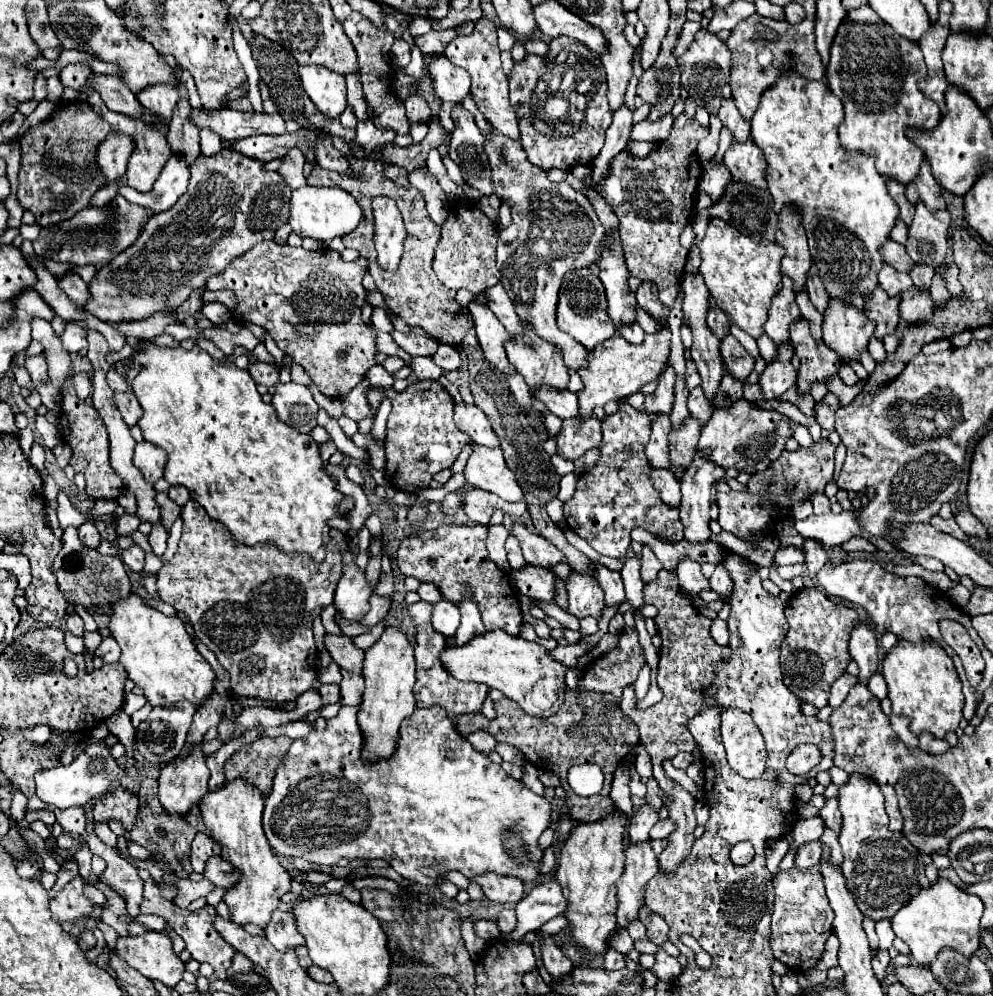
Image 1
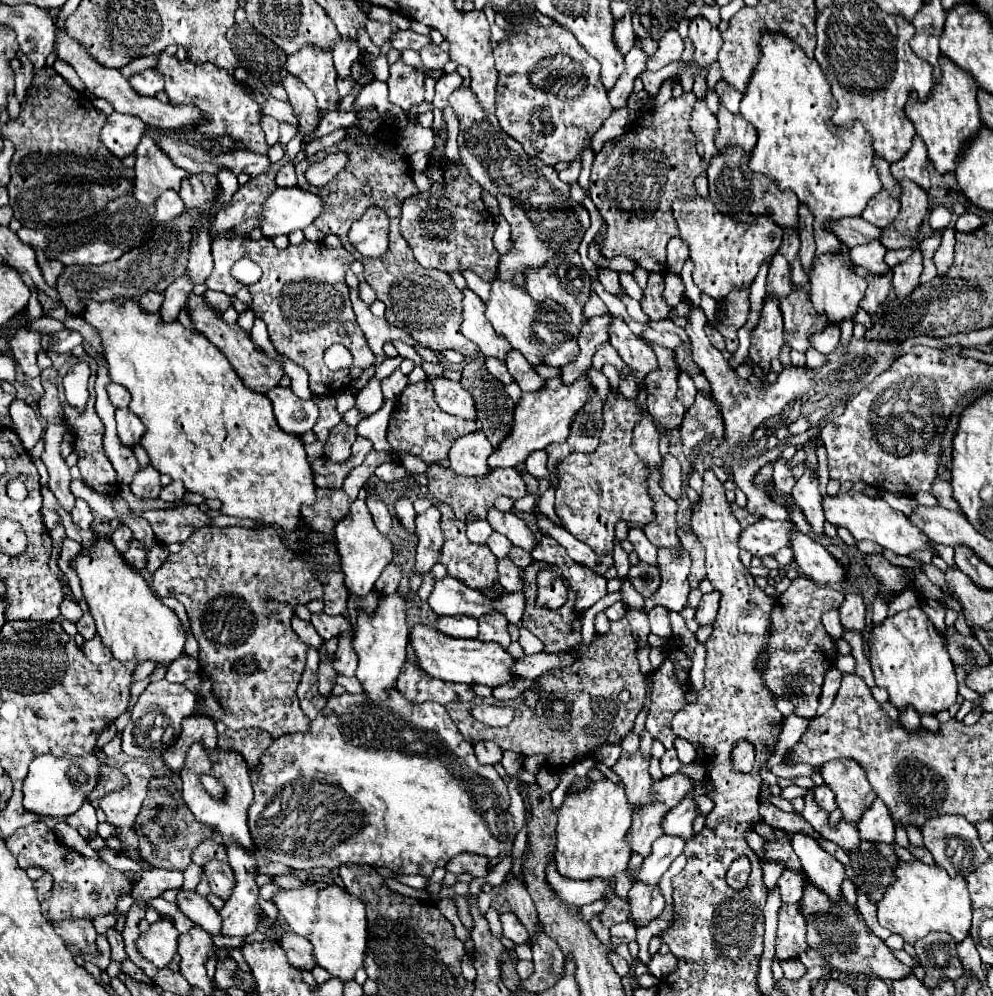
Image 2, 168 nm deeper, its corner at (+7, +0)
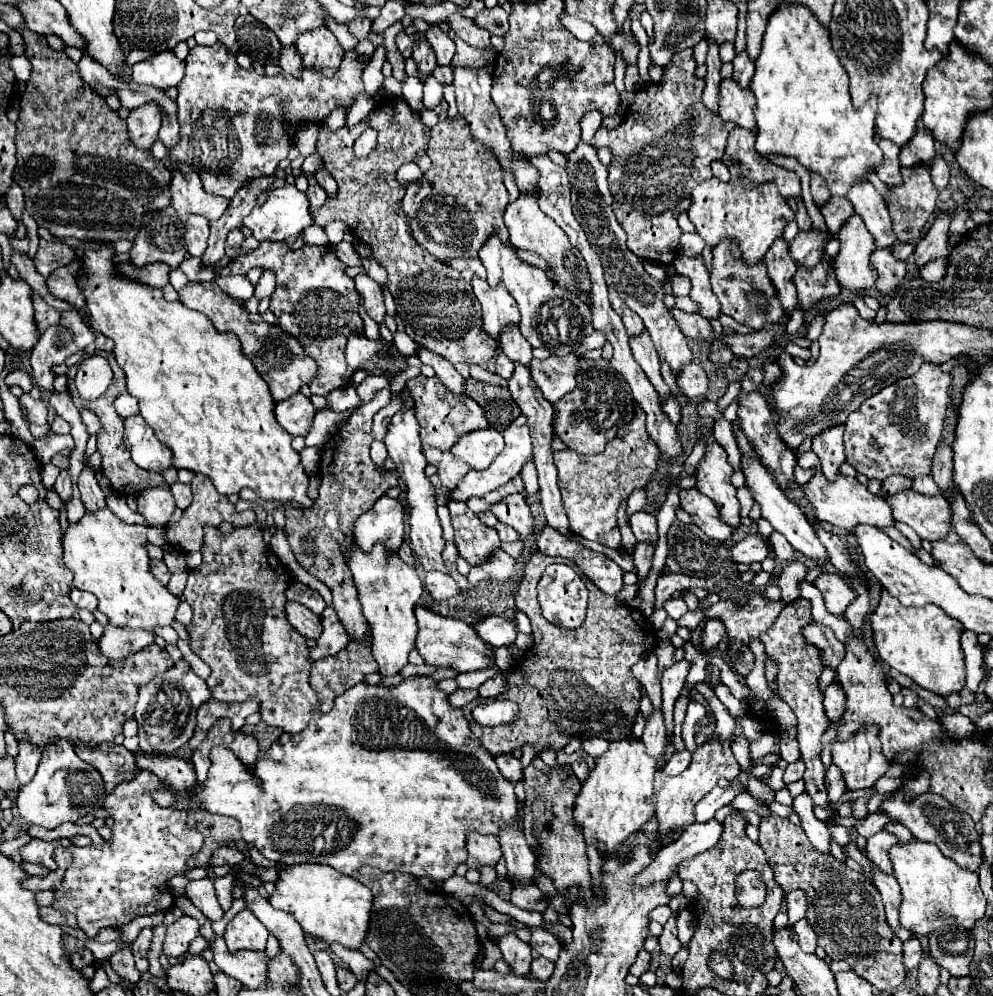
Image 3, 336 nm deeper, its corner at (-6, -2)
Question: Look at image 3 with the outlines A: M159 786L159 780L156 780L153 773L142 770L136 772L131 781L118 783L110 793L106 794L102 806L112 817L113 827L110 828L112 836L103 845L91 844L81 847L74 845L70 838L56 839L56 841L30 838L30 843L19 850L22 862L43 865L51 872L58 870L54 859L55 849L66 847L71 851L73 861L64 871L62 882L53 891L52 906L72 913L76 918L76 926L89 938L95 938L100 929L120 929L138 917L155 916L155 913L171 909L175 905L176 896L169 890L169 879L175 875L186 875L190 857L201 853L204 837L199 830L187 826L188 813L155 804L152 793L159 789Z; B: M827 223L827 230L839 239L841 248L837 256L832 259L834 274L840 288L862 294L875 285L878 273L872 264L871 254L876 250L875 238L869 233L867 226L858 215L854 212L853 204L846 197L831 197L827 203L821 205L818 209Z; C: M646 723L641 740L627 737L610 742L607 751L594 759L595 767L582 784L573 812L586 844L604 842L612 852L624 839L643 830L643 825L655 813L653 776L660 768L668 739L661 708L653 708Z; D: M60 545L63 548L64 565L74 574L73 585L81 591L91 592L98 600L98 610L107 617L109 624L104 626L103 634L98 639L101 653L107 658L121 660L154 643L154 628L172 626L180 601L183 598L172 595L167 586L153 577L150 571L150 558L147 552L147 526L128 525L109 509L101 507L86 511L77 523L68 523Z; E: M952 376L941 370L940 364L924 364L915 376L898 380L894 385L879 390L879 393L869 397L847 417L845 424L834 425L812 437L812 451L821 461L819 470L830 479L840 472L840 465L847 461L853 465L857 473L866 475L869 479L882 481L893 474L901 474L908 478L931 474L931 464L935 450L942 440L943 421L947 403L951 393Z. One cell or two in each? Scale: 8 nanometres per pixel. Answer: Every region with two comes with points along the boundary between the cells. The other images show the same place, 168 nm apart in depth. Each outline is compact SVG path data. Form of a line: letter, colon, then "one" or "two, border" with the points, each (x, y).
A: one
B: two, border (853, 211), (840, 225), (836, 235)
C: two, border (641, 739), (646, 751), (660, 763)
D: two, border (109, 624), (144, 628), (152, 632)
E: two, border (844, 424), (843, 452), (846, 460)

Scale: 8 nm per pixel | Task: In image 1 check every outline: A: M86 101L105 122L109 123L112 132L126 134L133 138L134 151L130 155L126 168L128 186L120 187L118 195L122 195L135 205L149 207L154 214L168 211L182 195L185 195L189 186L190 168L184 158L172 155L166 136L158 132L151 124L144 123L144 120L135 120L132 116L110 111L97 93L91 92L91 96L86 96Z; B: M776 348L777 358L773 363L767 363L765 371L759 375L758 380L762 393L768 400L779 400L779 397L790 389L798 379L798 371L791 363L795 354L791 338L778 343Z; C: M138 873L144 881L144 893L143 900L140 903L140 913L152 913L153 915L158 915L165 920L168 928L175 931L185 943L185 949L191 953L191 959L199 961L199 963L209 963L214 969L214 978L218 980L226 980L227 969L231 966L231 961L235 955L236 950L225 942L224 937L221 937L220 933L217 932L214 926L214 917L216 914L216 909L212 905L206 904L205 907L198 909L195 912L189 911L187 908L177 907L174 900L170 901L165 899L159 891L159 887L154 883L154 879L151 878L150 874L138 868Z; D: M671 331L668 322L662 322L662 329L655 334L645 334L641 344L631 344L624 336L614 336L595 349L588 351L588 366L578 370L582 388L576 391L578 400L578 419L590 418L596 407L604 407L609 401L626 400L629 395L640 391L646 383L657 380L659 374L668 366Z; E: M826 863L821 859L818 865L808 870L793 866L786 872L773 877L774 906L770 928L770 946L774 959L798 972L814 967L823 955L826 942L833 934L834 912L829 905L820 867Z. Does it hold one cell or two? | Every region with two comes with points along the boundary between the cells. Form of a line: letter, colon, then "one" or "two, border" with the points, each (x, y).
A: two, border (172, 155), (160, 170), (153, 186), (149, 190), (141, 192), (128, 186)
B: one
C: one
D: one
E: one

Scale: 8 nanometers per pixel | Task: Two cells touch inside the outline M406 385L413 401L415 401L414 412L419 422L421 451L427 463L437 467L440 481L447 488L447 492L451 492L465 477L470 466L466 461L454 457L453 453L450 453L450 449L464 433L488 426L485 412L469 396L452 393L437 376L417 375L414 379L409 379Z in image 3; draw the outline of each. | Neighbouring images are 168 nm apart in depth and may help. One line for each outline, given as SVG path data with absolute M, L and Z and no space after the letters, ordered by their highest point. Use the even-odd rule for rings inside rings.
M417 375L414 379L409 379L406 385L413 401L415 401L414 412L419 422L422 446L431 446L442 451L450 451L457 439L464 433L488 426L485 412L483 412L479 404L465 394L457 395L452 393L437 376L425 377L424 375Z
M422 446L421 451L427 463L435 465L438 469L438 477L447 488L447 492L455 489L456 485L462 481L463 477L470 470L466 461L454 457L450 451L442 451L431 446Z

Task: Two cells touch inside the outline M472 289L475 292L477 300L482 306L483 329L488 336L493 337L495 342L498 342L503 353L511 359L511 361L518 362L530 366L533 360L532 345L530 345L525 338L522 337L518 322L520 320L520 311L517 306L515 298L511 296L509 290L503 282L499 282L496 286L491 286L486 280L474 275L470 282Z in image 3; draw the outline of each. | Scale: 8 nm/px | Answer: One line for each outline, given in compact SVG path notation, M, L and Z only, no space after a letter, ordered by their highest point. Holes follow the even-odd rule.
M474 275L470 285L482 306L484 332L493 337L495 342L498 342L503 329L520 320L517 302L503 282L491 286L486 280Z
M511 323L503 329L499 335L498 345L511 361L530 366L534 358L531 354L532 345L522 337L518 323Z

